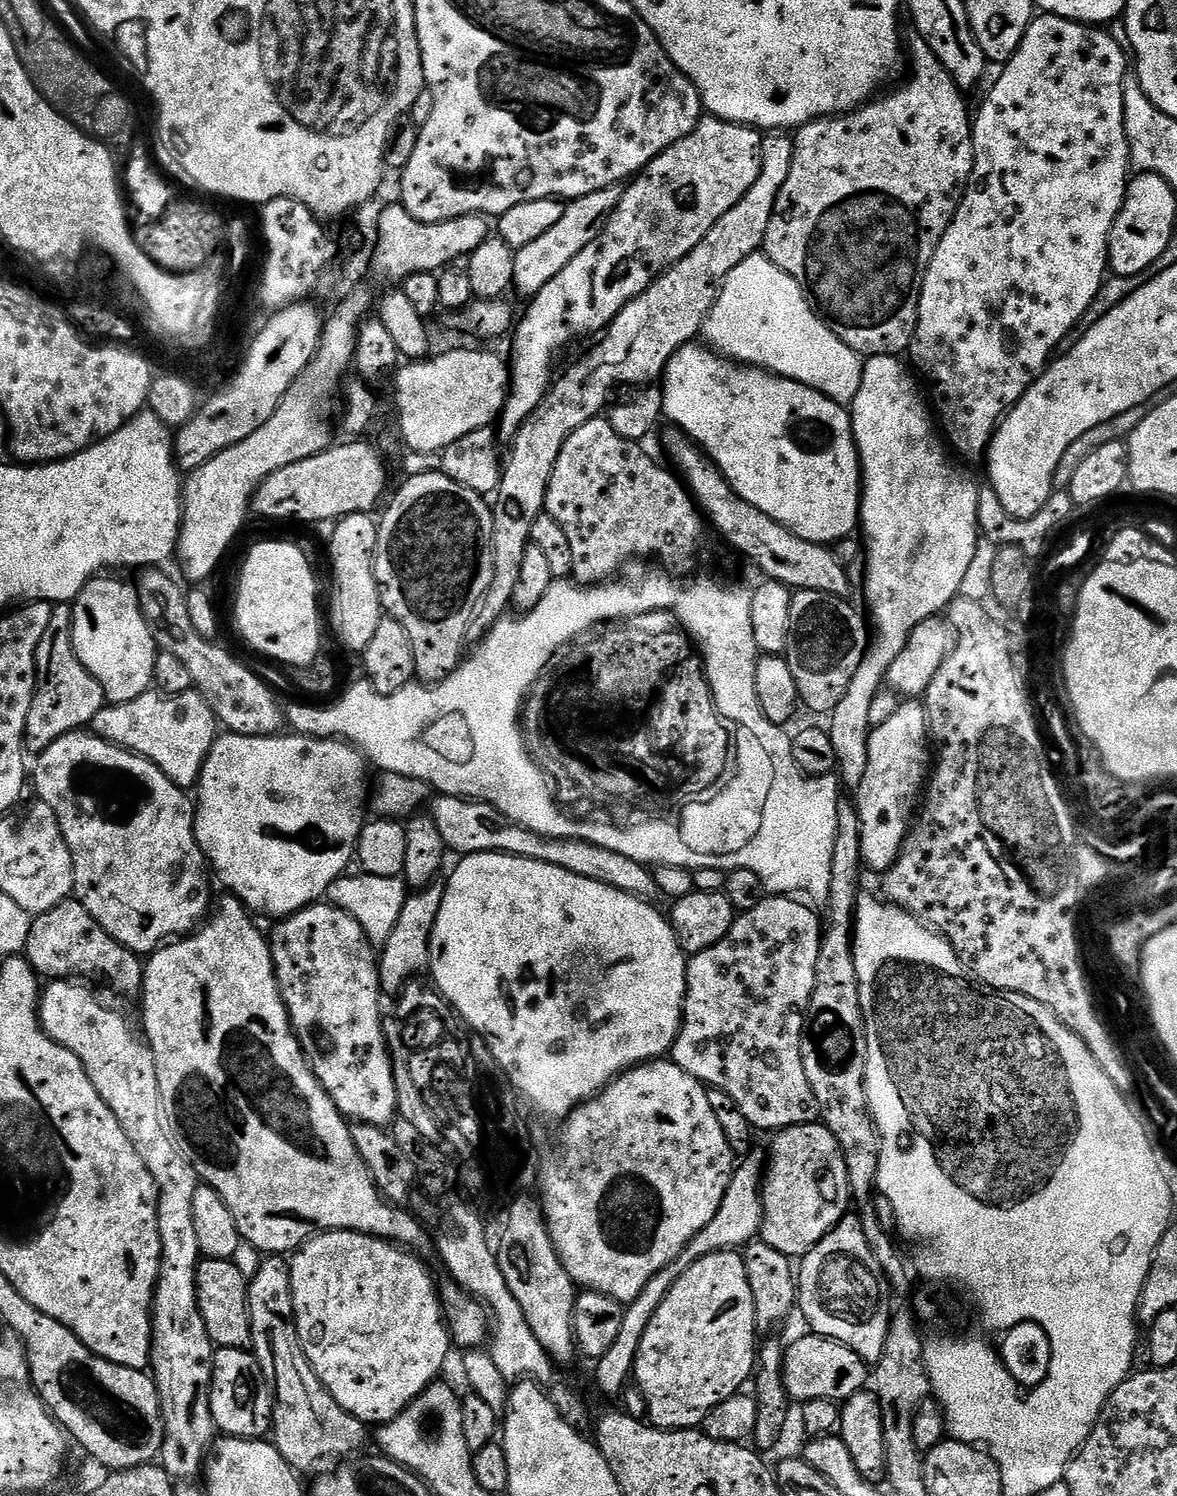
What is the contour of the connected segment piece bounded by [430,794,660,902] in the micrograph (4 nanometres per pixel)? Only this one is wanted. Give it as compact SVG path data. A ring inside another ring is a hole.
M443 794L433 797L430 815L434 826L438 826L449 853L460 852L459 855L465 857L479 852L504 852L507 856L521 856L546 862L550 866L562 866L562 870L570 870L570 874L578 874L578 878L590 878L594 882L614 886L614 890L622 890L639 900L652 902L660 896L653 869L649 865L638 863L634 858L626 858L626 854L606 850L589 840L559 840L553 836L543 836L534 830L523 828L517 820L511 820L506 814L502 814L502 810L492 804L485 804L483 800Z

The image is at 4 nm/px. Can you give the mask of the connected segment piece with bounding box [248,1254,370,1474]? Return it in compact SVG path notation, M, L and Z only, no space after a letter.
M265 1255L258 1270L249 1279L248 1317L252 1331L250 1351L259 1362L261 1372L270 1373L270 1391L274 1397L270 1440L282 1458L286 1458L297 1473L304 1474L319 1460L328 1460L331 1456L348 1458L359 1453L364 1439L367 1436L369 1439L369 1429L361 1420L342 1410L338 1402L334 1402L330 1390L322 1386L318 1374L314 1374L306 1358L296 1333L290 1264L283 1255Z

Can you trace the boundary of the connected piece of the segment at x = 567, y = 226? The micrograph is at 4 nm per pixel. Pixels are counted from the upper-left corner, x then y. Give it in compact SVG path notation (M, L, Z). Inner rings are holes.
M619 187L606 190L594 190L594 194L586 194L577 200L569 200L565 203L564 213L559 222L551 230L546 230L536 241L530 242L530 246L522 246L515 249L514 270L512 271L512 288L523 298L531 298L566 267L566 262L578 258L594 238L604 229L608 217L618 206L622 192Z

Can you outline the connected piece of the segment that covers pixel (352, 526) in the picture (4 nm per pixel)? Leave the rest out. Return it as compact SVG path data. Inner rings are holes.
M366 512L341 516L336 520L334 534L326 544L332 555L332 576L336 579L336 593L332 596L332 628L337 638L356 654L363 653L370 638L374 638L374 630L378 630L378 622L382 618L380 587L372 569L378 542L378 524L372 518Z

